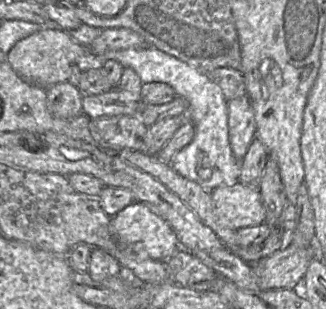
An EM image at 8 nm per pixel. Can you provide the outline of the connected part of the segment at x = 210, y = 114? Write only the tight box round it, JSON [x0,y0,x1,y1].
[98,46,241,191]

